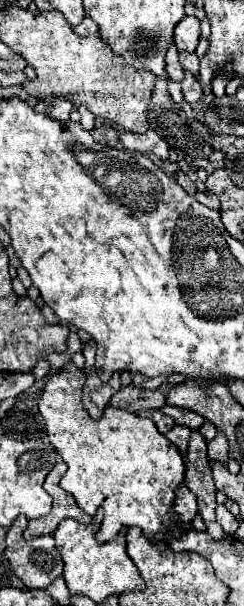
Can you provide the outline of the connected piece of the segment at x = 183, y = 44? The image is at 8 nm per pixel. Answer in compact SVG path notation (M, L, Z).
M184 17L174 29L174 43L178 51L194 53L200 39L200 21L196 17Z

